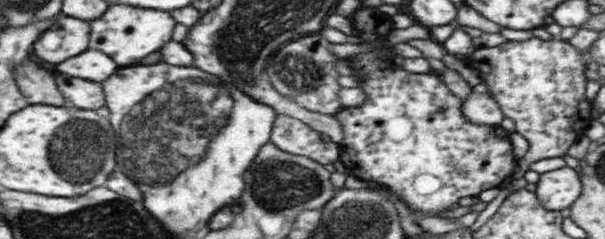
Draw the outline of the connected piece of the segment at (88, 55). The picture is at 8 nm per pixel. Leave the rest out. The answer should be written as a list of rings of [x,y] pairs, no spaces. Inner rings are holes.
[[[90,49],[78,57],[60,63],[56,69],[70,77],[80,77],[88,81],[106,81],[118,71],[118,63],[110,55]]]

